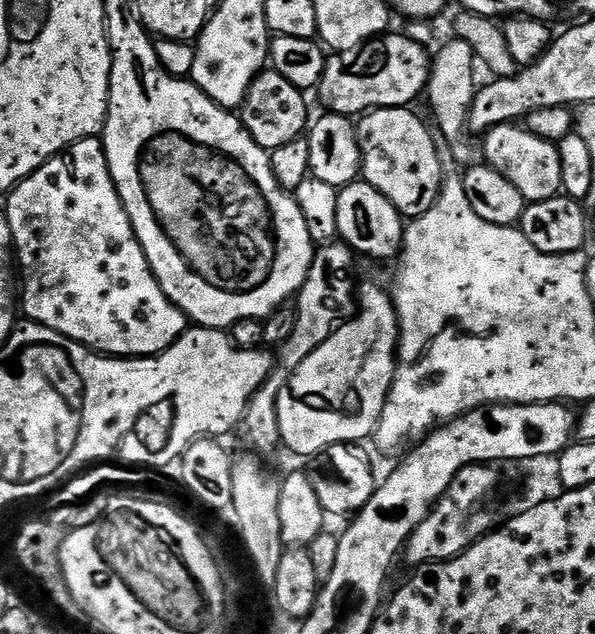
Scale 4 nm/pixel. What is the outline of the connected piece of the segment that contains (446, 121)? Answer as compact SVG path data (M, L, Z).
M461 11L459 15L460 17L456 20L456 36L460 40L450 41L437 56L435 53L428 74L426 101L428 100L429 106L432 107L432 116L436 119L435 131L442 137L443 143L452 147L456 161L464 162L464 160L473 159L473 157L471 158L472 148L468 145L468 140L470 141L468 115L478 91L476 56L496 78L515 76L518 65L516 59L506 51L504 30L496 20L479 16L473 12Z

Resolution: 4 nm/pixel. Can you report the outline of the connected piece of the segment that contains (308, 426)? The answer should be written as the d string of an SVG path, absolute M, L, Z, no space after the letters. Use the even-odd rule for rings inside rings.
M361 283L358 288L359 308L351 320L330 334L326 342L302 362L277 398L278 430L283 447L300 456L315 457L331 444L355 445L375 433L382 418L382 406L388 401L392 375L396 372L400 325L396 323L396 307L387 287Z

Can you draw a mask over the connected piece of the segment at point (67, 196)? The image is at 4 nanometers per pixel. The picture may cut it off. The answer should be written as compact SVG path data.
M93 138L90 140L80 140L77 144L72 144L59 156L50 158L34 174L30 174L17 184L15 188L7 193L8 205L8 225L12 235L12 246L15 259L20 260L20 272L24 275L24 312L29 321L33 324L41 324L74 342L78 342L83 348L90 348L97 354L111 356L113 358L139 358L141 356L156 356L159 352L164 352L182 335L188 331L190 321L184 312L174 306L166 298L162 286L156 280L156 275L152 273L152 267L148 265L146 254L138 242L138 238L132 229L130 218L124 209L122 198L114 186L114 178L110 174L110 166L106 162L103 139Z

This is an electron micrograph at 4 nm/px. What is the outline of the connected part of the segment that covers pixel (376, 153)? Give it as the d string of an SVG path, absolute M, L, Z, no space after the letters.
M411 107L375 108L372 112L365 112L355 121L363 183L374 186L374 190L378 190L383 196L390 198L390 202L405 218L415 218L426 214L426 210L430 210L430 206L434 206L446 171L440 165L440 159L436 153L438 140L433 129L429 125L428 129L420 121L419 114L412 111L416 110Z

